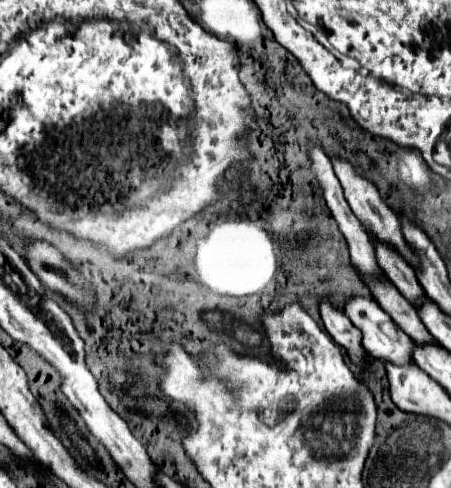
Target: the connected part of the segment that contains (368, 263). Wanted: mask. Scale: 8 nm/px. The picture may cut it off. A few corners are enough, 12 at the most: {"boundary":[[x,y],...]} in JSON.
{"boundary":[[317,145],[309,157],[323,197],[347,239],[353,263],[377,279],[375,245],[349,211],[329,157]]}

